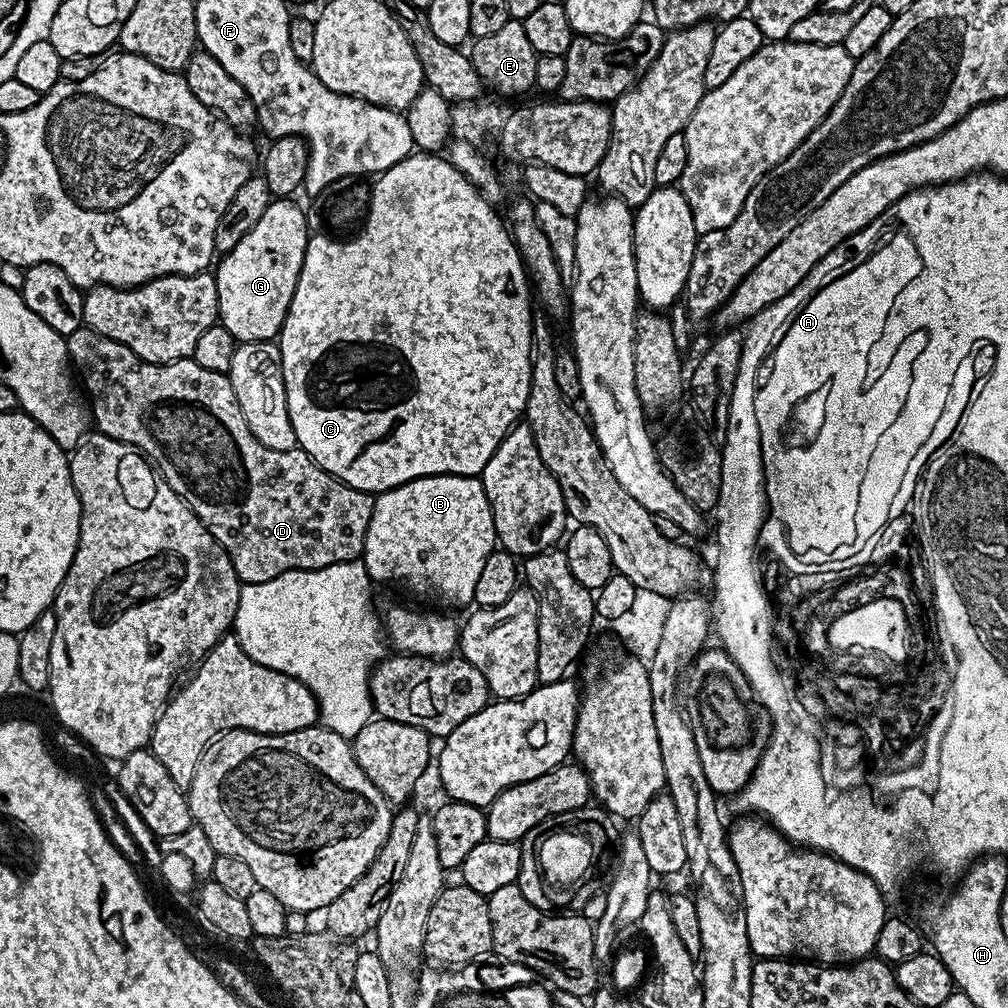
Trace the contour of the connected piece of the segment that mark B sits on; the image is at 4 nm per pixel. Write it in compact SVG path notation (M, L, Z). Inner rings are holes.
M423 476L375 497L362 562L377 585L397 584L400 588L409 588L424 600L456 608L459 604L473 603L482 565L497 544L494 518L483 479L474 476Z

